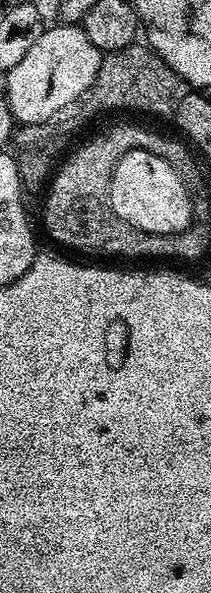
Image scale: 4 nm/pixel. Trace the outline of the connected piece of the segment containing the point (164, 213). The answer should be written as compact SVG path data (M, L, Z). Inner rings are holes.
M145 150L127 152L118 160L108 193L112 212L135 230L151 234L177 234L193 223L192 200L178 173L158 156Z

